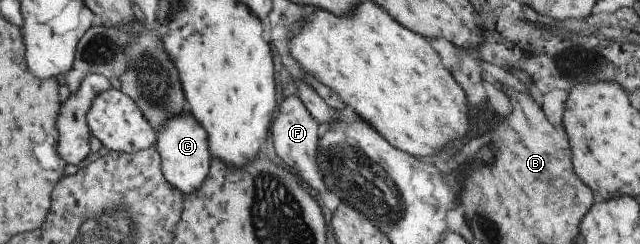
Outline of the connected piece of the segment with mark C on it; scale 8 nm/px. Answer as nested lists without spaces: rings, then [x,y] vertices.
[[[181,113],[170,115],[156,130],[157,141],[154,148],[161,158],[161,169],[164,178],[178,188],[184,195],[193,193],[204,184],[211,165],[211,152],[208,144],[208,134],[200,121],[193,114]]]

